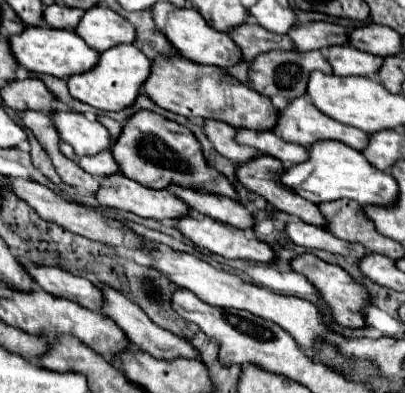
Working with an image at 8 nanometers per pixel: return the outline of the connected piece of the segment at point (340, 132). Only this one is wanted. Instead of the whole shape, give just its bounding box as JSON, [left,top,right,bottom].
[272,95,368,151]

